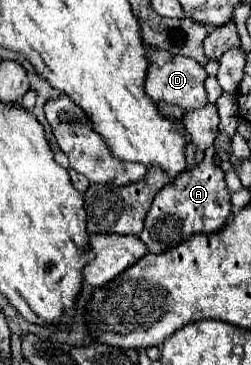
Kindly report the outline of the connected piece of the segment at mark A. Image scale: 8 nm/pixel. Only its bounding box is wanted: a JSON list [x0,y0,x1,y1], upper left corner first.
[139,147,231,253]

